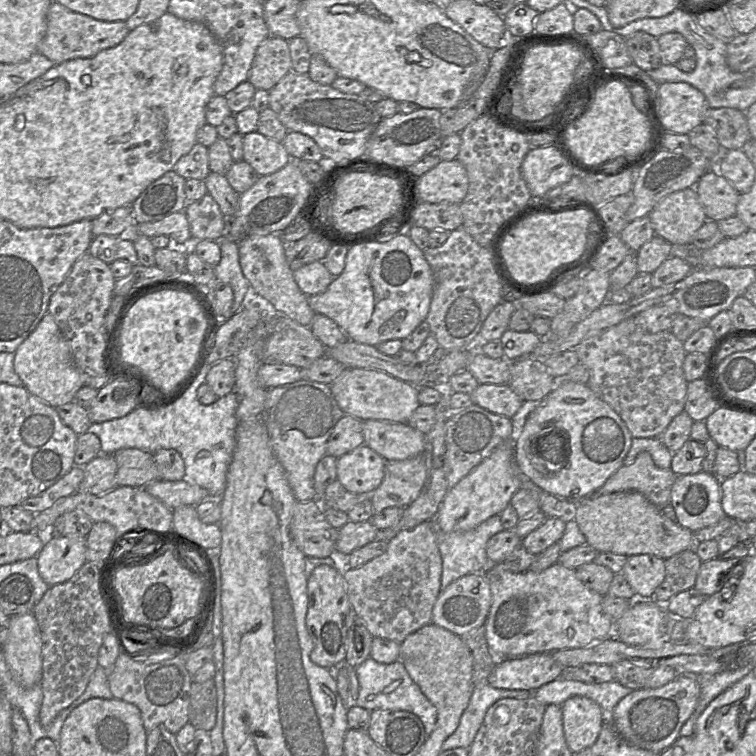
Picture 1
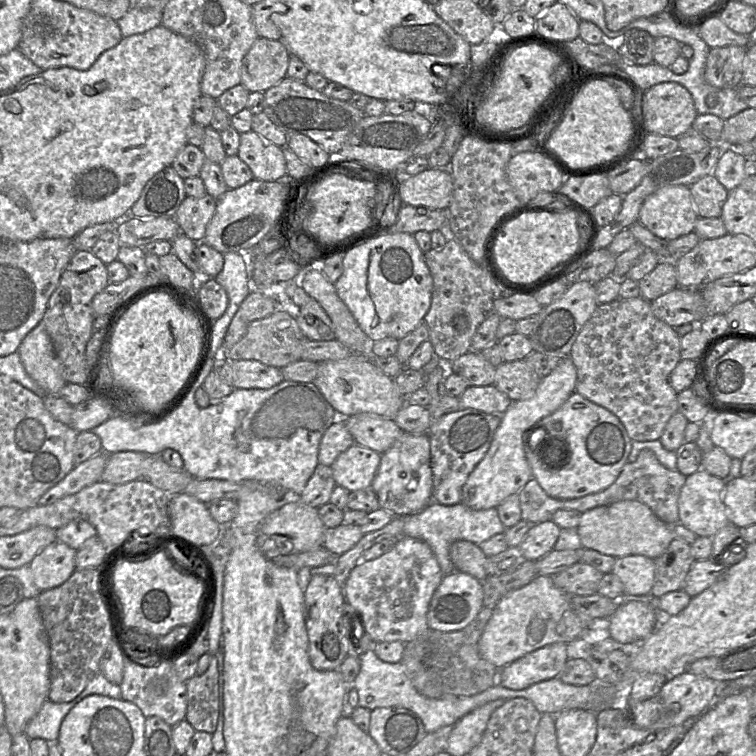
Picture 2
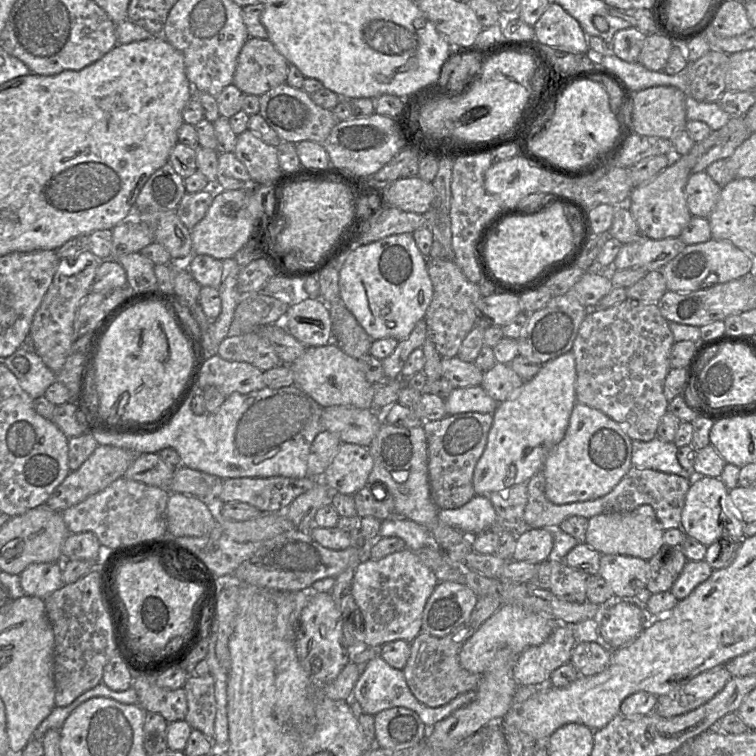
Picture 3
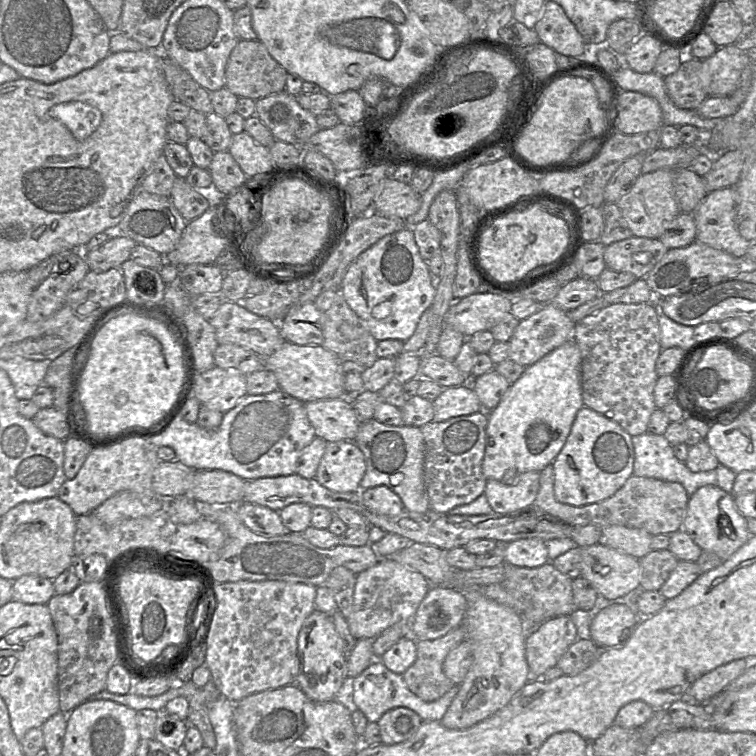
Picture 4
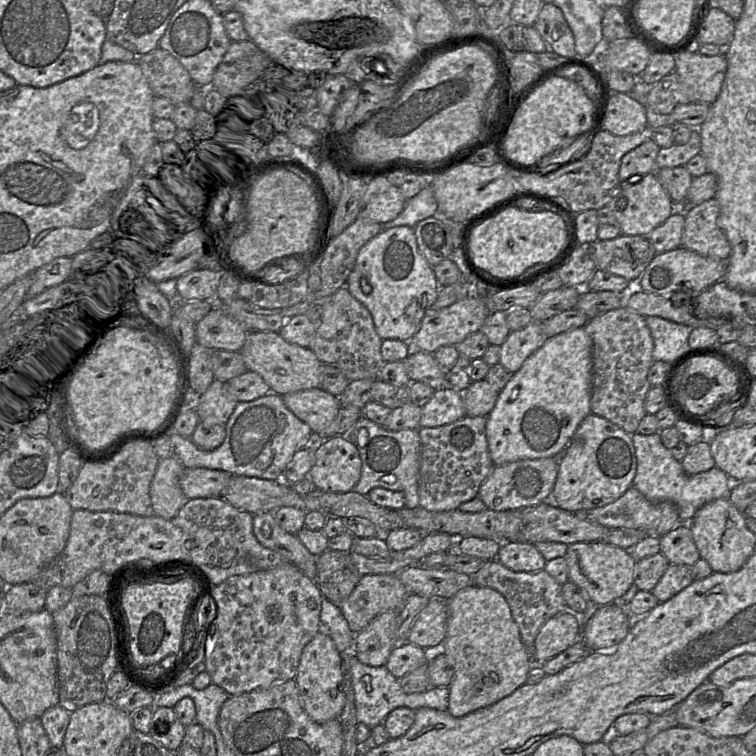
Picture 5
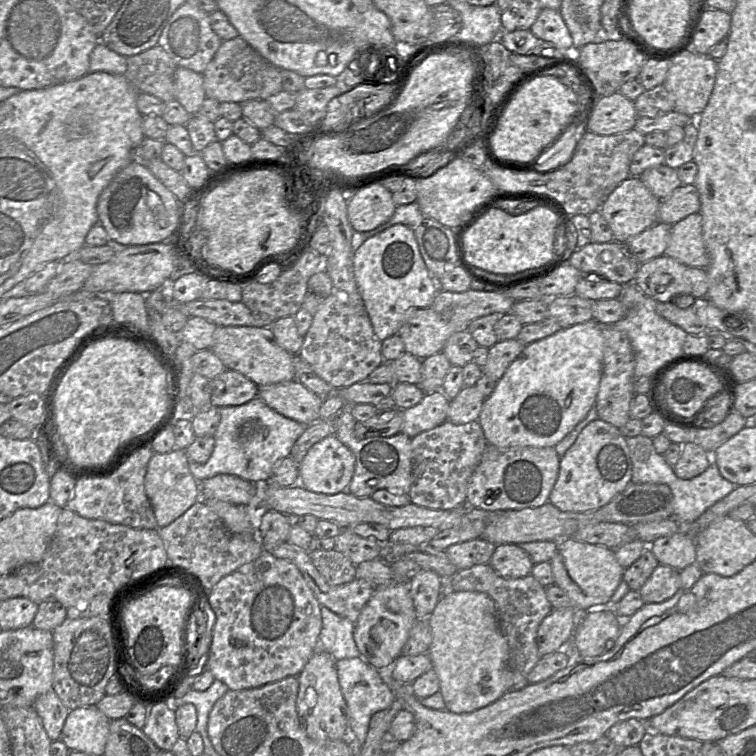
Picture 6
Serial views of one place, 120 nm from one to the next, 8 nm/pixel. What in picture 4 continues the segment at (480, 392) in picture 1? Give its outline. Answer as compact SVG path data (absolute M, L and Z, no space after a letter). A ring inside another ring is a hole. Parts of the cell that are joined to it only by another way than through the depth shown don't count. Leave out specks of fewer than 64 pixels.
M470 383L446 388L433 401L433 422L474 414L483 410L482 404Z

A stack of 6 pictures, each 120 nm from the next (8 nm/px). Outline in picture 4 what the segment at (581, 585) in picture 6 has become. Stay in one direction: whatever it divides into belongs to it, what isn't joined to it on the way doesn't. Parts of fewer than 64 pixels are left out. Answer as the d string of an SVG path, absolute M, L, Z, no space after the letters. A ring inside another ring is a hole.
M597 543L582 547L580 576L597 591L602 600L614 600L640 585L639 559Z

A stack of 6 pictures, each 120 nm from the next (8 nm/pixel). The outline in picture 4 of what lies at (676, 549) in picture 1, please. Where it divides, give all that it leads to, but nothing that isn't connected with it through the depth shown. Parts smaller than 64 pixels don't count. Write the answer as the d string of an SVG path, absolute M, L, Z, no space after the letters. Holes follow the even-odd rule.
M621 525L601 527L599 543L641 559L651 551L653 535L643 529Z

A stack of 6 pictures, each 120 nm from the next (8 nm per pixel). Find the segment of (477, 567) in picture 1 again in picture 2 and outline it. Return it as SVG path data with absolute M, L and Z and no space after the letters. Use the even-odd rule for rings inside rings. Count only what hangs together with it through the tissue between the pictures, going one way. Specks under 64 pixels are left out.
M432 501L418 513L404 516L402 536L412 537L424 541L433 551L443 575L455 571L450 559L450 546L457 540L467 540L480 545L492 536L505 531L496 508L474 510L463 503L443 505Z

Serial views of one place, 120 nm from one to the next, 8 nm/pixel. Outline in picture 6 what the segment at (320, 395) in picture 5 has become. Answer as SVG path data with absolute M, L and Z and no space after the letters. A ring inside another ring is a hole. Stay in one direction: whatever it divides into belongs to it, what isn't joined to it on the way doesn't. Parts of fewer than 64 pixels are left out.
M296 380L261 386L258 397L279 414L305 426L320 420L324 398Z

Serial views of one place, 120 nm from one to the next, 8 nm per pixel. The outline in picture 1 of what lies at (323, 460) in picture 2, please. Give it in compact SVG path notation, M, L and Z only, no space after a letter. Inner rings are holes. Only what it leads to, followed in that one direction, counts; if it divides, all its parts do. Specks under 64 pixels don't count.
M345 414L327 441L326 454L338 458L361 445L364 445L363 421Z

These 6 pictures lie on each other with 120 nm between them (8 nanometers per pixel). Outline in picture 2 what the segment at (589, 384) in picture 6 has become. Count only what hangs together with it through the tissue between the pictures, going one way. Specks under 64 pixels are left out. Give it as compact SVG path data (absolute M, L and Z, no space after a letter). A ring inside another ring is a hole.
M567 356L561 360L561 362L549 375L541 378L537 390L531 397L524 400L512 401L506 412L501 415L501 423L494 434L490 448L488 449L486 455L476 465L463 486L461 503L474 510L496 508L507 497L518 493L527 484L527 482L533 478L532 470L524 450L524 432L533 428L530 438L532 438L532 440L535 439L535 430L539 429L538 427L534 427L535 424L542 418L554 413L567 401L571 394L575 392L576 382L577 369L571 357Z

